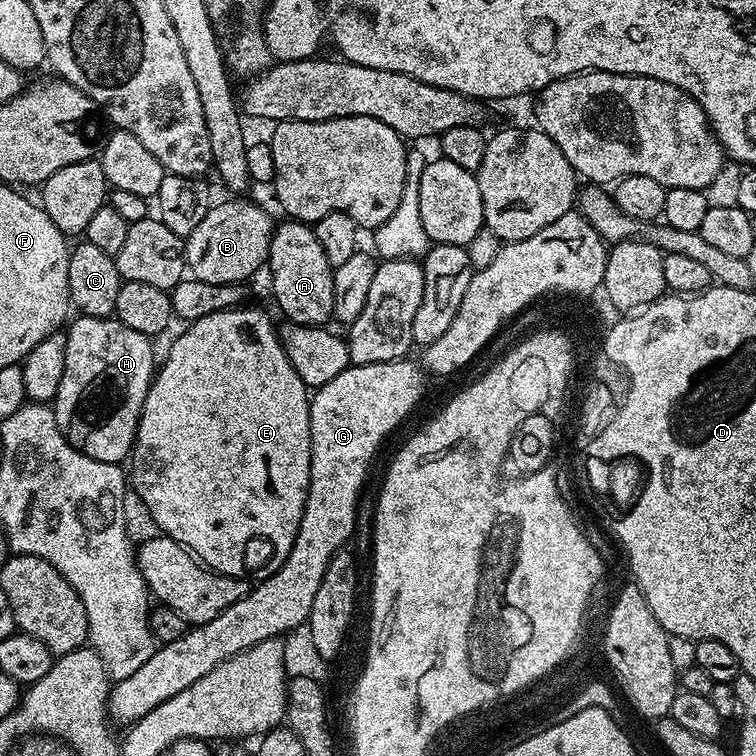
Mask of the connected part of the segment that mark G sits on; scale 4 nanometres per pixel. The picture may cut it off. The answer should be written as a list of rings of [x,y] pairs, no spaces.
[[[405,358],[390,362],[374,362],[373,364],[352,364],[338,378],[330,378],[326,386],[315,389],[311,393],[308,409],[310,410],[310,486],[306,506],[302,514],[302,522],[298,526],[298,534],[294,538],[294,546],[290,546],[290,554],[286,562],[274,574],[259,581],[234,606],[222,610],[218,618],[210,618],[210,622],[189,627],[182,638],[169,644],[160,644],[154,654],[139,670],[134,670],[130,678],[122,678],[111,685],[108,694],[108,715],[113,721],[131,726],[135,720],[150,714],[154,706],[174,698],[174,694],[182,694],[186,686],[194,686],[198,678],[204,678],[214,670],[214,666],[223,660],[230,659],[242,650],[250,650],[250,646],[258,646],[258,642],[275,640],[283,637],[283,632],[292,632],[296,627],[307,625],[310,606],[314,606],[314,597],[318,594],[318,586],[322,586],[322,574],[326,574],[326,566],[336,557],[337,552],[352,536],[356,528],[356,507],[360,504],[360,491],[364,488],[364,479],[368,476],[368,467],[380,448],[380,443],[411,414],[424,392],[426,373],[415,359]]]

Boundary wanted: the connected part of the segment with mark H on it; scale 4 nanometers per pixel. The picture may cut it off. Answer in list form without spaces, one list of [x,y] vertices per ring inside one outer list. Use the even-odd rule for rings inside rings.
[[[81,315],[75,319],[66,328],[66,370],[62,370],[62,382],[54,401],[56,421],[64,437],[82,454],[98,462],[123,465],[132,454],[144,399],[158,368],[158,356],[152,353],[150,337],[130,330],[118,319]]]

